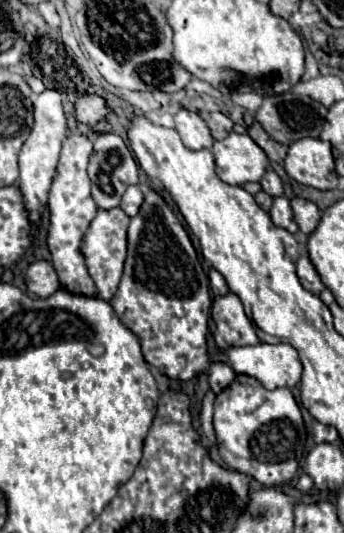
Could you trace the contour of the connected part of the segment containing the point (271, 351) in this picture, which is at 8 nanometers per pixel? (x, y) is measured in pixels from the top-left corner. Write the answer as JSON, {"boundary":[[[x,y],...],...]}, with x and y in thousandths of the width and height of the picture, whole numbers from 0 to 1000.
{"boundary":[[[750,644],[733,651],[669,651],[669,689],[686,700],[727,704],[773,730],[866,722],[878,704],[878,681],[866,659],[837,644],[779,647]]]}

